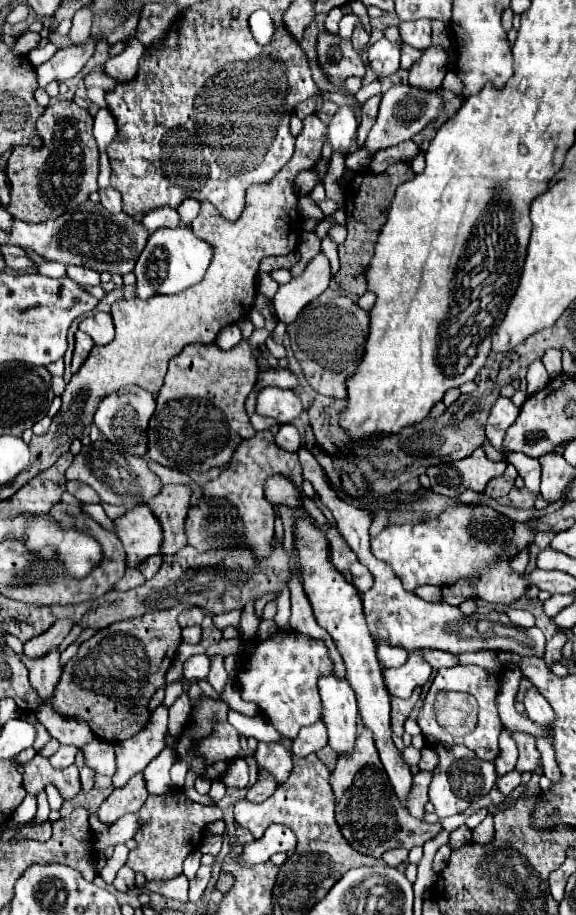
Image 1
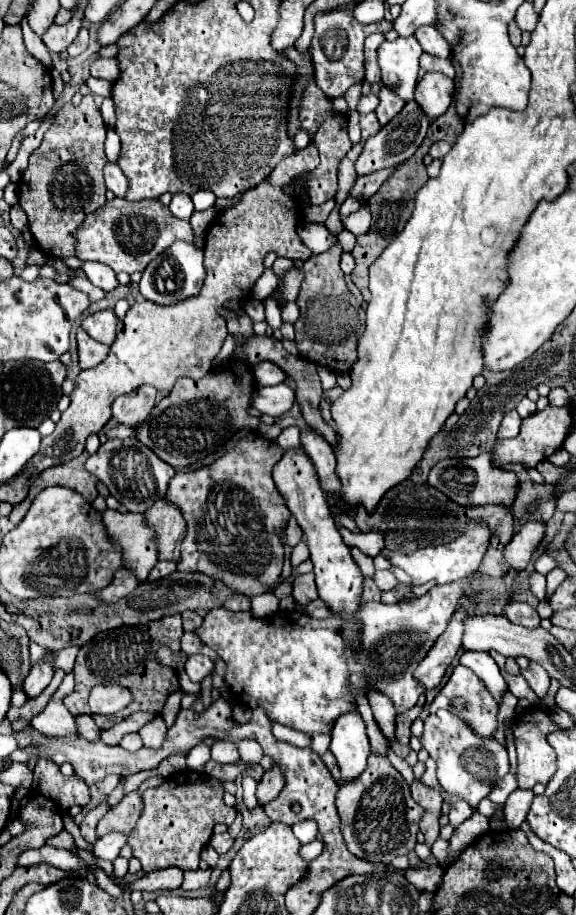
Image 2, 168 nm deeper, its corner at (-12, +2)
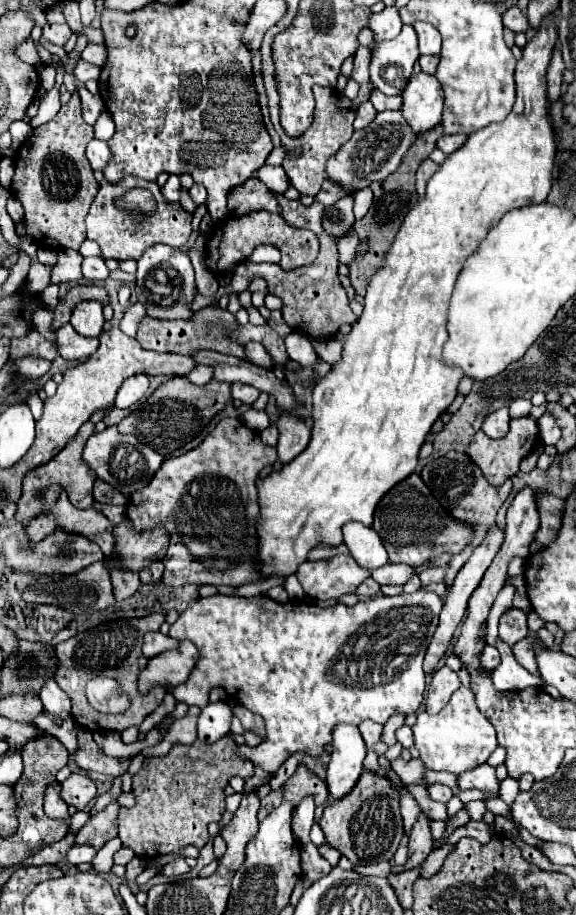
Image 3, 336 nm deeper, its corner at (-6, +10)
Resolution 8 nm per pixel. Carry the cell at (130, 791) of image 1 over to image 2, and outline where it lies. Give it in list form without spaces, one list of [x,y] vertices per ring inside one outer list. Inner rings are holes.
[[[138,790],[126,794],[114,808],[110,808],[104,818],[98,822],[96,832],[98,836],[104,836],[108,832],[132,832],[132,828],[136,826],[138,818],[142,816],[144,804],[142,804],[142,794]]]

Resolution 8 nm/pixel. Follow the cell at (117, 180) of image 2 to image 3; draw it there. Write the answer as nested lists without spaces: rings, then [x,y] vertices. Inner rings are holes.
[[[90,140],[90,144],[86,146],[86,158],[90,160],[90,166],[94,170],[102,170],[108,160],[110,160],[110,148],[104,140]]]

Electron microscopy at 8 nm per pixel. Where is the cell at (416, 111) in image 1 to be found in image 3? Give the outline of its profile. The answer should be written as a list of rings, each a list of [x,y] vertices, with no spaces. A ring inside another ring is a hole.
[[[400,110],[382,112],[376,116],[376,120],[372,124],[368,124],[362,130],[356,130],[352,134],[352,138],[334,156],[330,156],[330,160],[326,164],[326,178],[330,182],[334,182],[336,186],[340,186],[342,190],[346,190],[348,194],[368,188],[372,182],[386,180],[386,176],[390,176],[392,172],[398,170],[400,160],[406,154],[406,150],[410,148],[410,144],[414,142],[414,138],[416,138],[416,134],[408,126],[408,122],[404,120]]]

